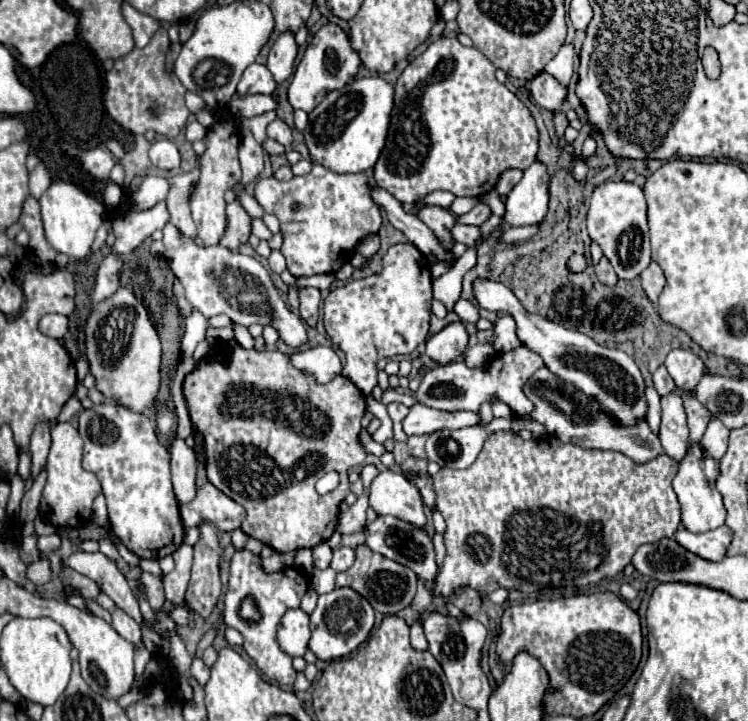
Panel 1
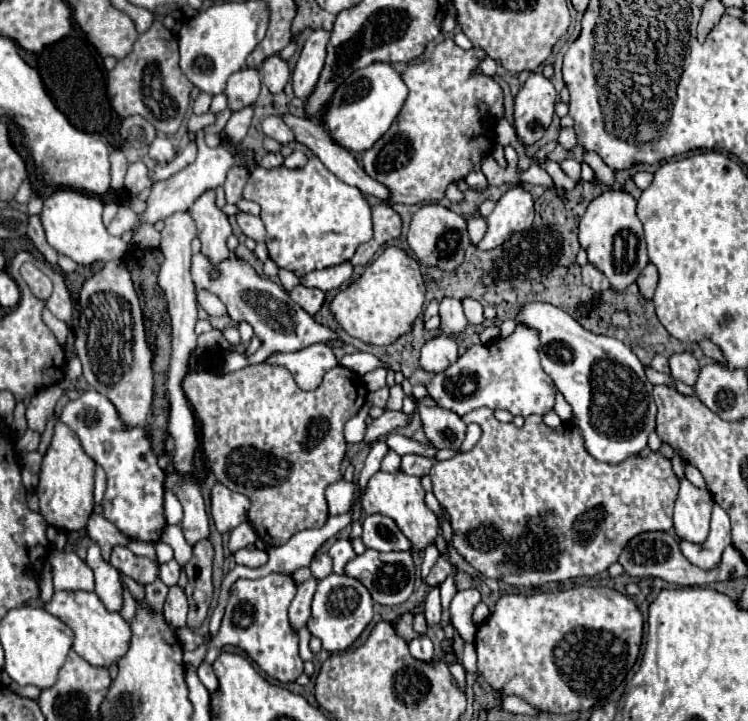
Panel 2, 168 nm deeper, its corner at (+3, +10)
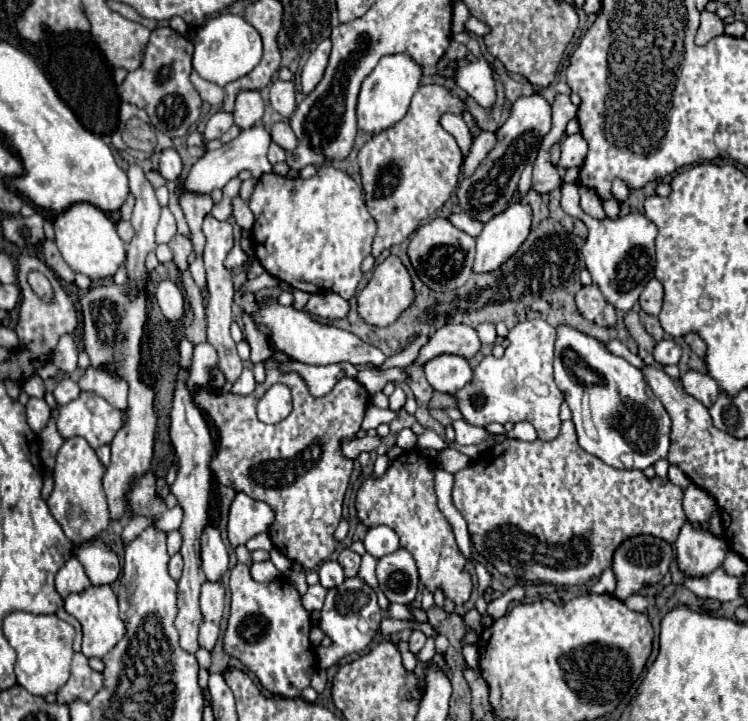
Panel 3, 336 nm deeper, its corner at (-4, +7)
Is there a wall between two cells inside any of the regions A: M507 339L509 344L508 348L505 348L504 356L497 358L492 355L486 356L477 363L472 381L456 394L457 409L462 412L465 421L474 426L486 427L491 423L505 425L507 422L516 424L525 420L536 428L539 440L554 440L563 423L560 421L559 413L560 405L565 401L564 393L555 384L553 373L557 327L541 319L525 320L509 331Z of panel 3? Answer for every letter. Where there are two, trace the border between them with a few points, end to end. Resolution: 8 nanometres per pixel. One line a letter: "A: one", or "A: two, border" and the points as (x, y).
A: one

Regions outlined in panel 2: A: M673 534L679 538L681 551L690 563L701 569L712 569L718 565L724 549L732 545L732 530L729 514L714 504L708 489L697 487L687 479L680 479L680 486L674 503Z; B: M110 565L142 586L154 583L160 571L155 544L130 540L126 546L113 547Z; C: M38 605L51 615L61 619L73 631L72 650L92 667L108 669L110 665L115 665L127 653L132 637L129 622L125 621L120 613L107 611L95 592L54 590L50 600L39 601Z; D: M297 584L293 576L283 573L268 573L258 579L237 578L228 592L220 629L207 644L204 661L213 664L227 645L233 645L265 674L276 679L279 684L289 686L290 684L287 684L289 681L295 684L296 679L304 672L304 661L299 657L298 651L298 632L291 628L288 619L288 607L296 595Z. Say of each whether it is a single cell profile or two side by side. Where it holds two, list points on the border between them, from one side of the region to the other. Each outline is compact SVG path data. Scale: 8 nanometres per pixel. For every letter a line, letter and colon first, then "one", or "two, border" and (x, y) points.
A: two, border (714, 504), (705, 538), (700, 542), (679, 539)
B: two, border (126, 545), (136, 554), (148, 556), (155, 560)
C: one
D: one

